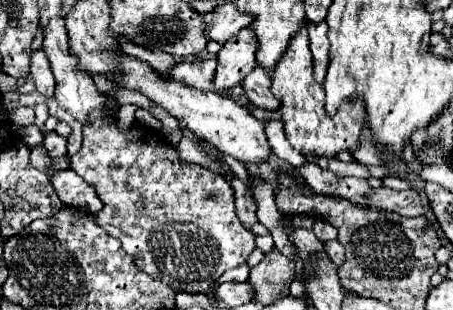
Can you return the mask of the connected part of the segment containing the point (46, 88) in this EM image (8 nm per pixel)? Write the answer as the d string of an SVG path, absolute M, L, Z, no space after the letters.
M36 50L30 54L30 74L34 78L36 90L40 94L44 94L46 98L54 98L56 80L54 80L54 74L50 70L50 62L42 50Z

